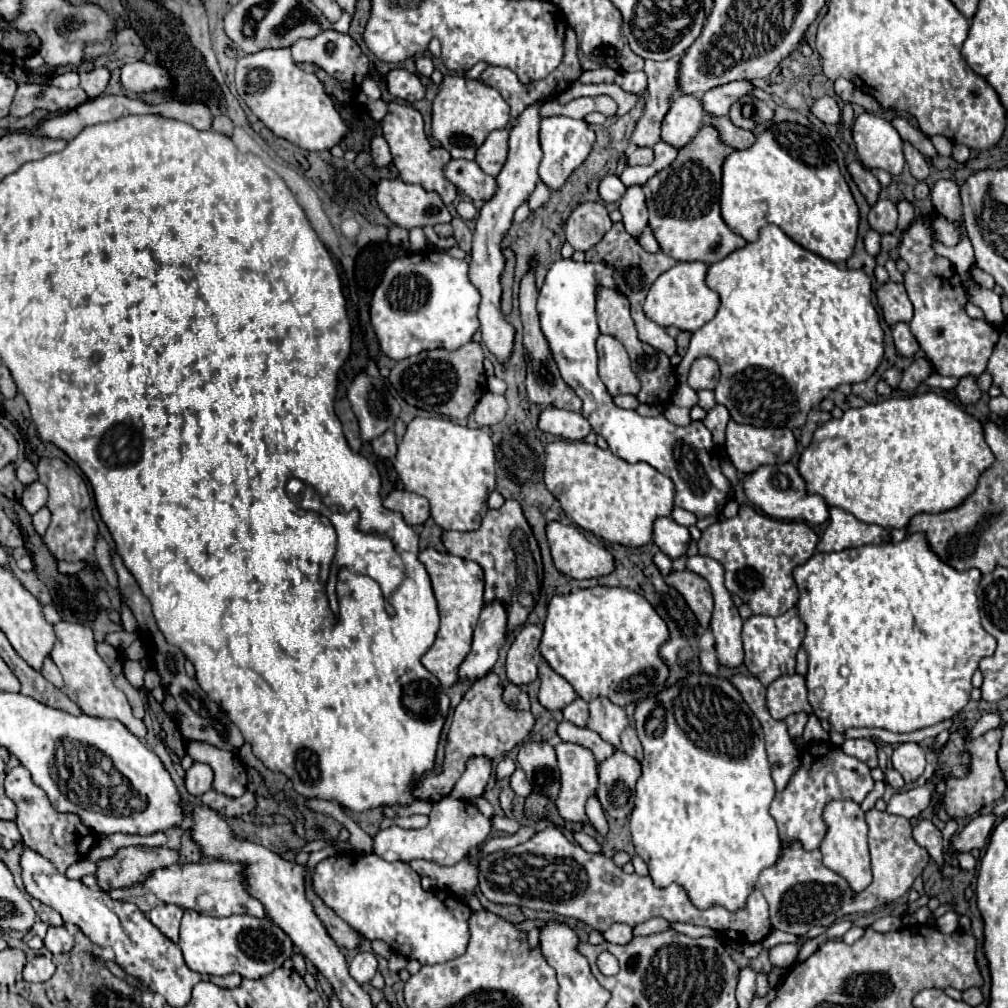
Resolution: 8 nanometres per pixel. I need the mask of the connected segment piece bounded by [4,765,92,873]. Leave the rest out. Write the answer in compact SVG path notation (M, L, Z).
M22 765L10 769L6 773L6 783L4 783L4 789L6 789L6 795L16 803L18 807L18 817L16 817L16 825L22 833L22 841L26 847L34 849L36 853L40 853L42 857L46 857L48 861L52 861L58 869L58 873L64 873L74 861L82 859L88 851L86 843L90 843L90 835L92 831L88 827L82 825L80 817L78 815L72 815L72 813L58 813L46 793L32 783L30 779L30 773L28 769L24 769Z

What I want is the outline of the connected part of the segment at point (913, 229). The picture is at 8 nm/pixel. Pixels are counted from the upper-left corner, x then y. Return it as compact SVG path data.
M928 219L910 225L902 235L900 257L910 265L908 273L904 273L904 287L914 305L910 331L914 333L920 349L930 359L936 373L952 377L978 377L984 373L1000 335L986 321L978 321L966 315L964 305L968 303L968 295L960 285L958 273L948 259L934 253L932 243L934 237Z

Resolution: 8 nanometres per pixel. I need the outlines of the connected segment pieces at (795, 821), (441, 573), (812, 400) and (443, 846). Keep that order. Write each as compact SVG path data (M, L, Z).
M814 743L800 753L800 765L790 777L790 785L782 793L776 793L770 815L778 823L782 845L798 841L806 851L818 849L822 837L826 835L826 823L822 821L822 809L834 799L850 799L862 803L864 797L874 789L874 779L870 767L856 757L842 753L840 747L832 743Z
M432 547L420 553L420 563L426 567L430 575L432 589L438 601L438 611L440 611L440 631L436 635L434 645L422 657L422 665L440 679L444 689L450 689L452 685L460 681L458 669L464 657L470 653L472 633L474 633L478 615L484 607L484 599L482 599L484 597L484 573L478 563L466 561L450 553L438 553Z
M764 225L760 229L760 237L754 243L746 243L742 249L736 249L722 261L716 261L708 265L706 271L706 285L714 289L720 295L720 309L712 321L708 321L704 327L692 333L686 355L682 358L681 363L676 367L676 373L679 383L686 383L688 373L693 361L699 357L712 357L720 365L720 381L716 385L716 403L724 405L730 411L732 421L742 423L742 425L754 425L754 427L786 427L786 429L798 429L804 425L806 415L810 409L818 407L822 399L828 397L832 389L836 389L842 383L858 383L866 381L880 365L882 355L884 355L884 333L878 321L878 313L872 307L870 287L870 277L862 269L840 269L836 263L826 261L824 257L818 257L816 253L810 253L808 249L800 247L794 243L790 237L784 235L784 231L776 225Z
M444 797L442 801L432 805L430 823L422 829L402 829L402 827L388 827L374 837L372 853L382 857L384 861L402 861L410 863L414 859L434 861L438 865L456 865L466 857L468 851L476 849L492 831L490 819L486 819L478 807L470 801Z

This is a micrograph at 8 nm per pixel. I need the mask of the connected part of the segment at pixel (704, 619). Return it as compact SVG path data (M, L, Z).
M686 569L686 571L680 571L680 573L672 571L666 577L666 583L670 587L678 589L678 593L682 593L684 601L690 605L690 609L698 617L698 623L706 629L708 623L710 623L710 617L712 617L712 609L714 609L714 601L712 601L708 581Z

